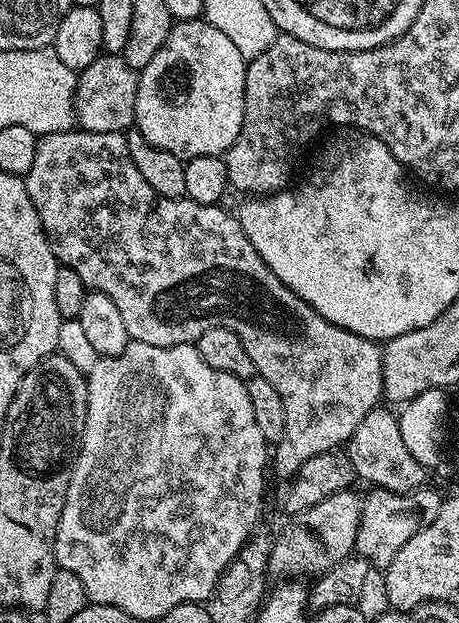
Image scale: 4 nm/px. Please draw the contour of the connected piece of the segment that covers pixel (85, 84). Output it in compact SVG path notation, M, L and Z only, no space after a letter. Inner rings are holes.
M101 53L77 79L75 118L80 129L120 134L134 125L138 71L125 63L121 54Z

